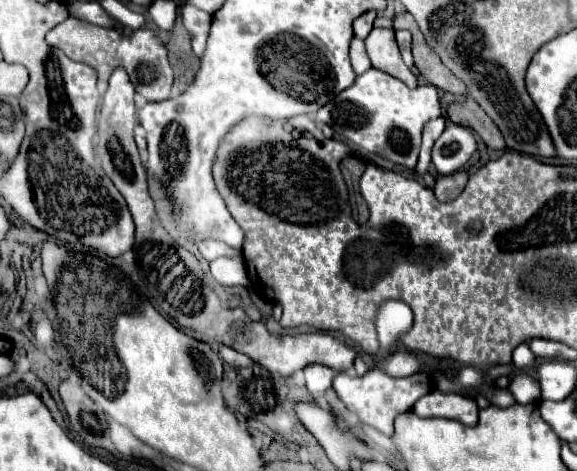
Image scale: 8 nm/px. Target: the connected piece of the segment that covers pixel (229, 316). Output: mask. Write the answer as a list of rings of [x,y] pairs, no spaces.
[[[203,305],[203,309],[199,309],[199,313],[191,313],[191,317],[187,317],[187,319],[189,319],[187,325],[191,325],[195,331],[215,337],[223,345],[233,347],[239,353],[245,353],[255,363],[263,365],[267,371],[277,373],[281,377],[287,377],[293,371],[303,369],[305,365],[311,365],[311,363],[321,363],[335,371],[347,371],[353,365],[353,359],[357,355],[353,349],[349,349],[347,345],[343,345],[341,341],[337,341],[335,337],[331,337],[327,333],[301,333],[301,335],[275,337],[265,329],[263,323],[251,321],[243,309],[221,309],[219,305],[215,309],[211,309],[211,307]]]

